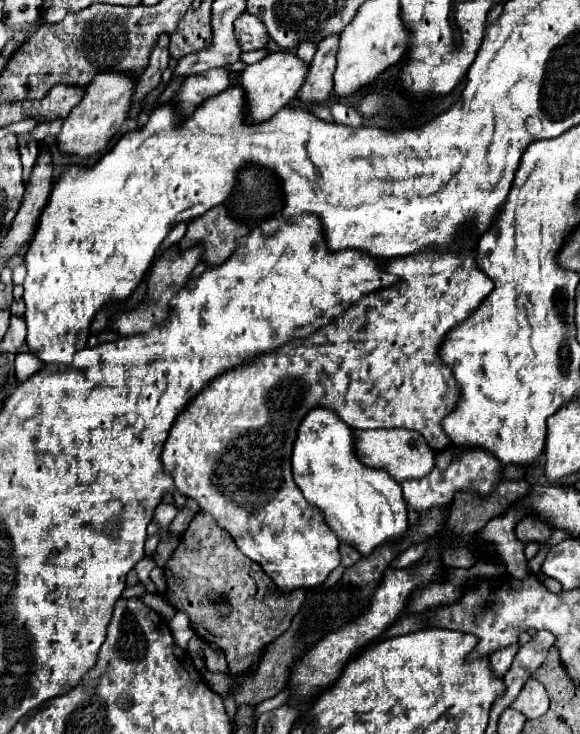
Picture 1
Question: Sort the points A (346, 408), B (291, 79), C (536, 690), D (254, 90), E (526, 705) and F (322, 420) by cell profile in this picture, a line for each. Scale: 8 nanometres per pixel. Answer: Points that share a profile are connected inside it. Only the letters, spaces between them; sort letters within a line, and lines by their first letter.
A
B D
C E
F

